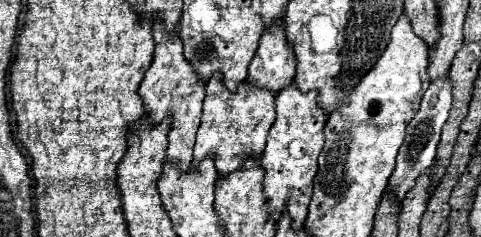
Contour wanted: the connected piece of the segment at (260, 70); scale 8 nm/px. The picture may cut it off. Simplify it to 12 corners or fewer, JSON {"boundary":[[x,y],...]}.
{"boundary":[[284,20],[268,26],[248,82],[278,94],[294,82],[296,58]]}

